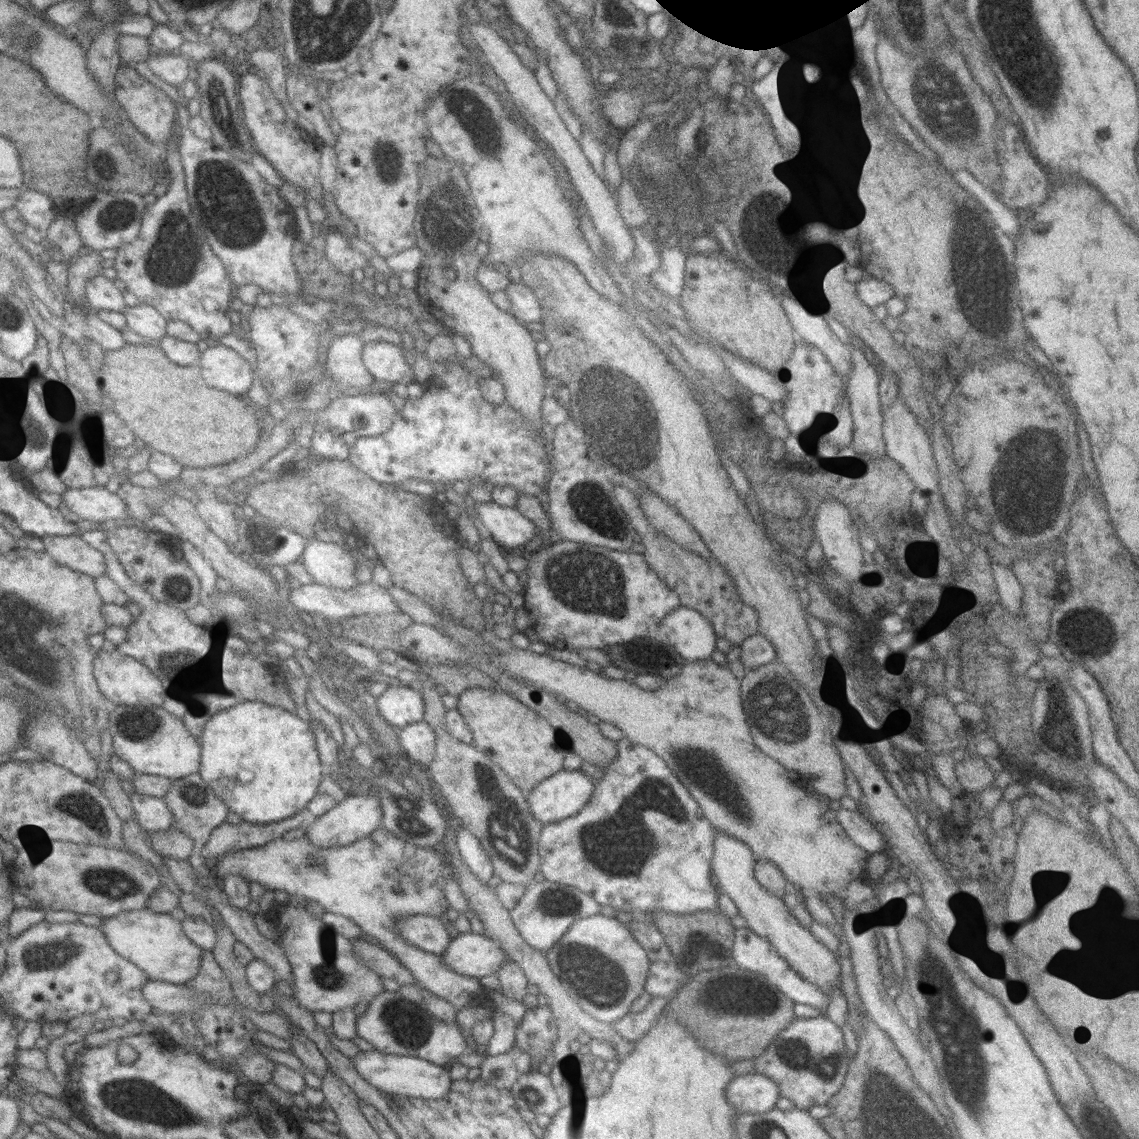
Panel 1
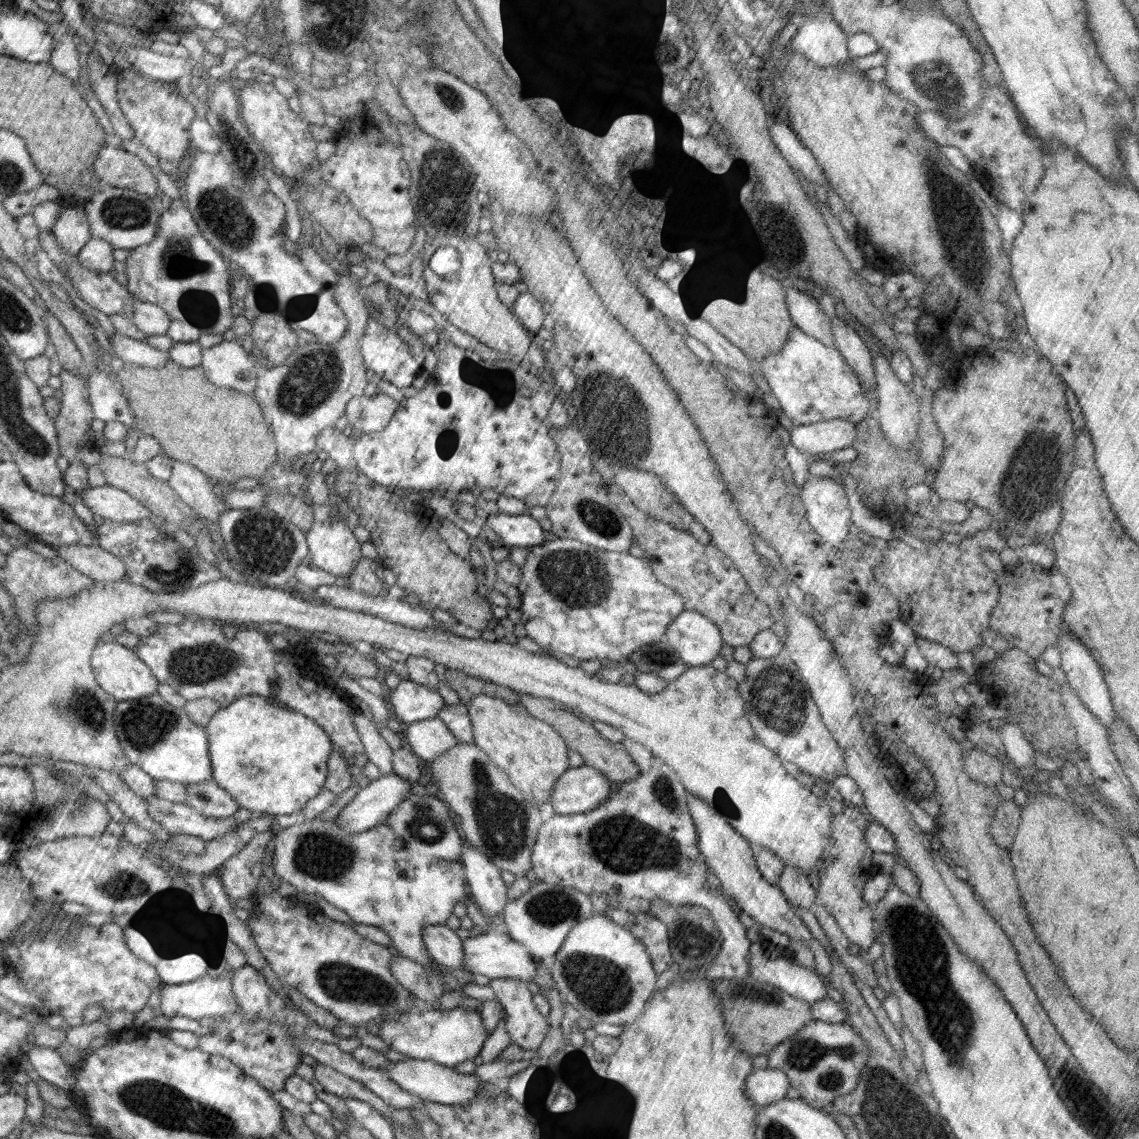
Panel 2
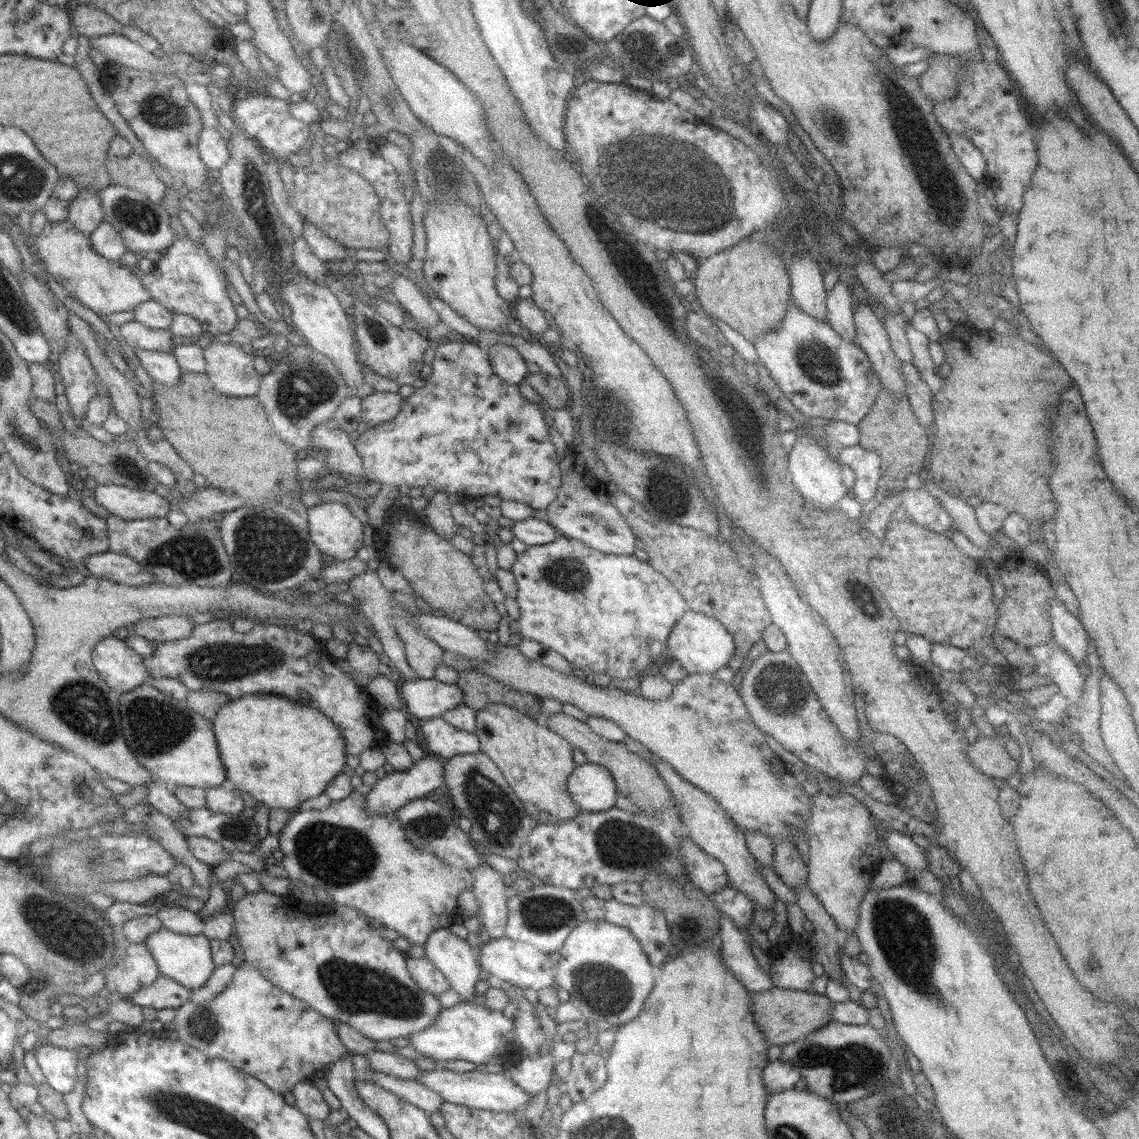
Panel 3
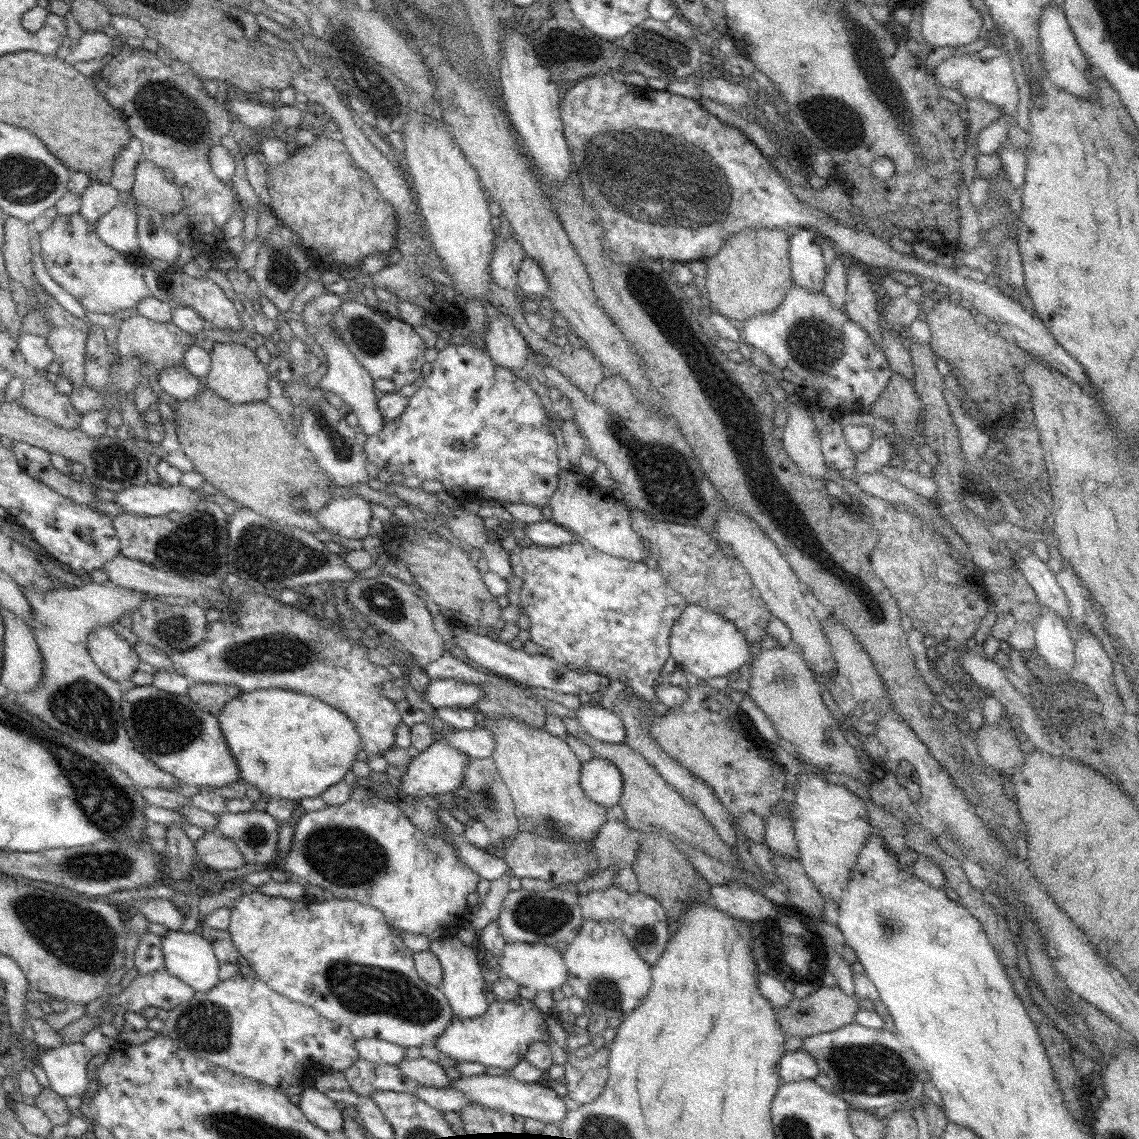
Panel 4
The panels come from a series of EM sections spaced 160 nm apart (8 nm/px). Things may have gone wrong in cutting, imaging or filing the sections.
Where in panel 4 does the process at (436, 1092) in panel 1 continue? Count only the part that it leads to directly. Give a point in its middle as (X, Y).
(536, 1102)

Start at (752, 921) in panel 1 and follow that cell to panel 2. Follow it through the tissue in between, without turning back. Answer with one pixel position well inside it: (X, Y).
(728, 856)

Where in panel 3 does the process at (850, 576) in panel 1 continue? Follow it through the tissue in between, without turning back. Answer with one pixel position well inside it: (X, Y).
(818, 479)

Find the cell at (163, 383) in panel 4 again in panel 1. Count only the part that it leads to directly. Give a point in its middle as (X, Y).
(78, 328)

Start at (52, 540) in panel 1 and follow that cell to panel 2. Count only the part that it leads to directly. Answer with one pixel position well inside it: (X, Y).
(91, 560)

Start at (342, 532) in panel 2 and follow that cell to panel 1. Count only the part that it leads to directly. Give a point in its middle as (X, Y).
(328, 564)

